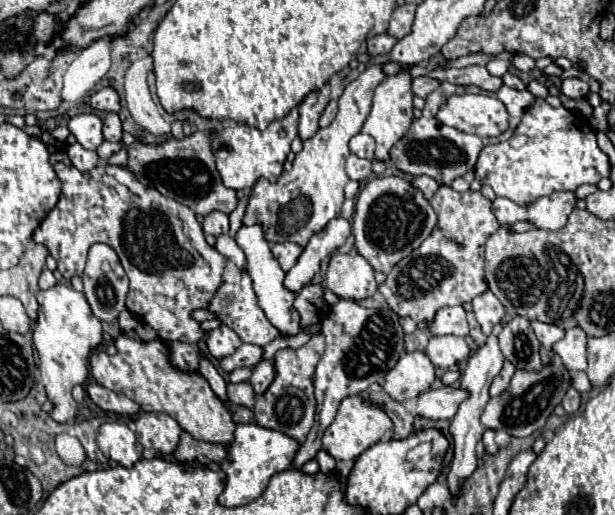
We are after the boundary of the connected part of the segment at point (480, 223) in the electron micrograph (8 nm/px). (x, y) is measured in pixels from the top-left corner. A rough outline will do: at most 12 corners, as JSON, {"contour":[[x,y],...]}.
{"contour":[[442,185],[438,227],[378,287],[428,331],[486,291],[500,225],[480,191]]}

